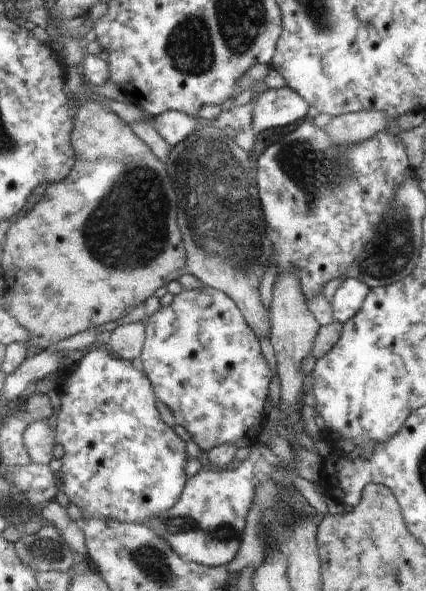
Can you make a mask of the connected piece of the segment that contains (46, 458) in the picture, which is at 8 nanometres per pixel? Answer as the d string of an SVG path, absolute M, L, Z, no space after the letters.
M49 420L34 421L23 432L23 448L33 464L49 464L55 448L55 428Z

